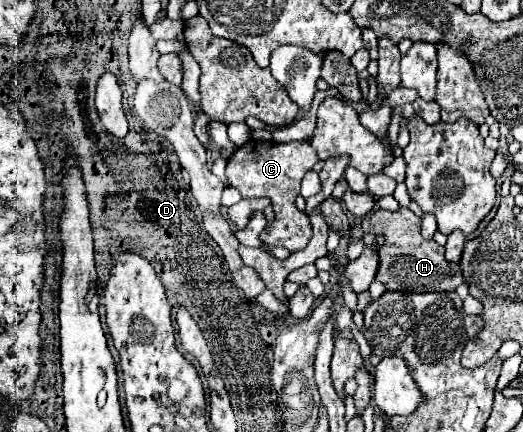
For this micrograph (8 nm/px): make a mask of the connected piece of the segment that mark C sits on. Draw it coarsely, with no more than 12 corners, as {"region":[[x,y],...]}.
{"region":[[255,141],[227,159],[227,181],[271,199],[259,239],[291,253],[311,225],[295,207],[319,159],[309,143]]}

